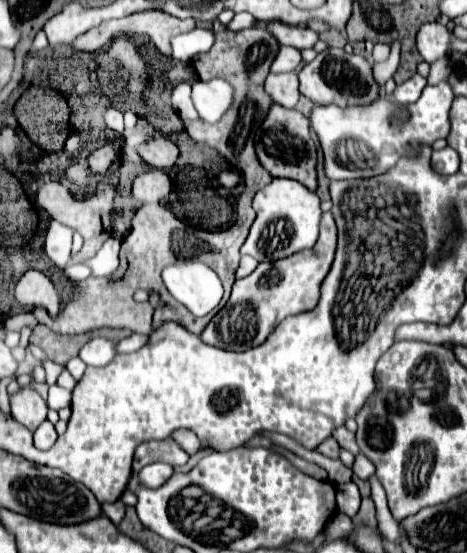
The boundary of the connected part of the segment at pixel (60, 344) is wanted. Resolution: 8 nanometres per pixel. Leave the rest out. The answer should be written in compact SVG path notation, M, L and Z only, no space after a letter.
M38 324L32 332L32 338L30 342L40 346L44 350L44 354L52 360L52 362L58 362L58 364L66 364L70 358L78 356L78 350L94 336L98 336L102 332L86 332L86 334L80 334L80 336L60 336L56 332L52 332L50 328Z

